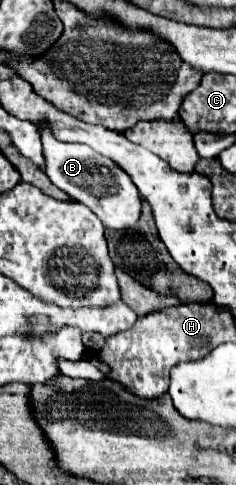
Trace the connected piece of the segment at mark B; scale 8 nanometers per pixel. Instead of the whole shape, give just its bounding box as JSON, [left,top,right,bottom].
[40,125,142,229]

